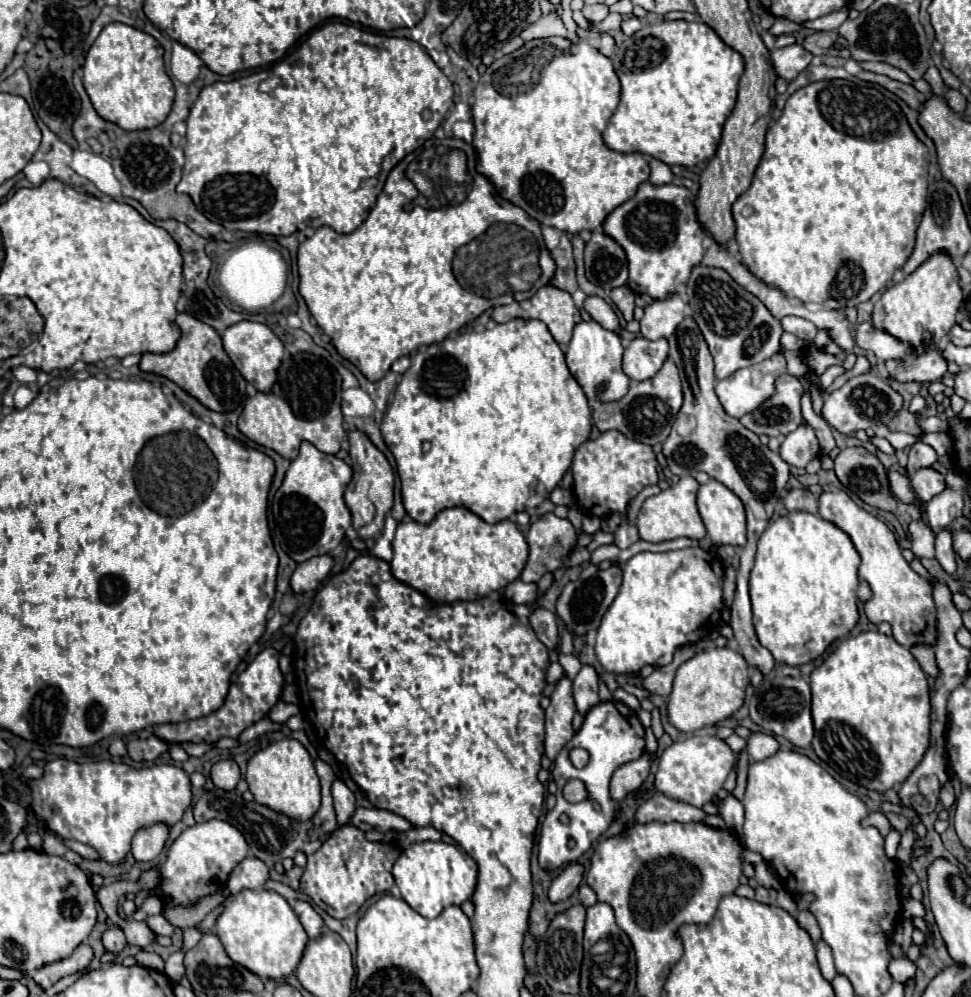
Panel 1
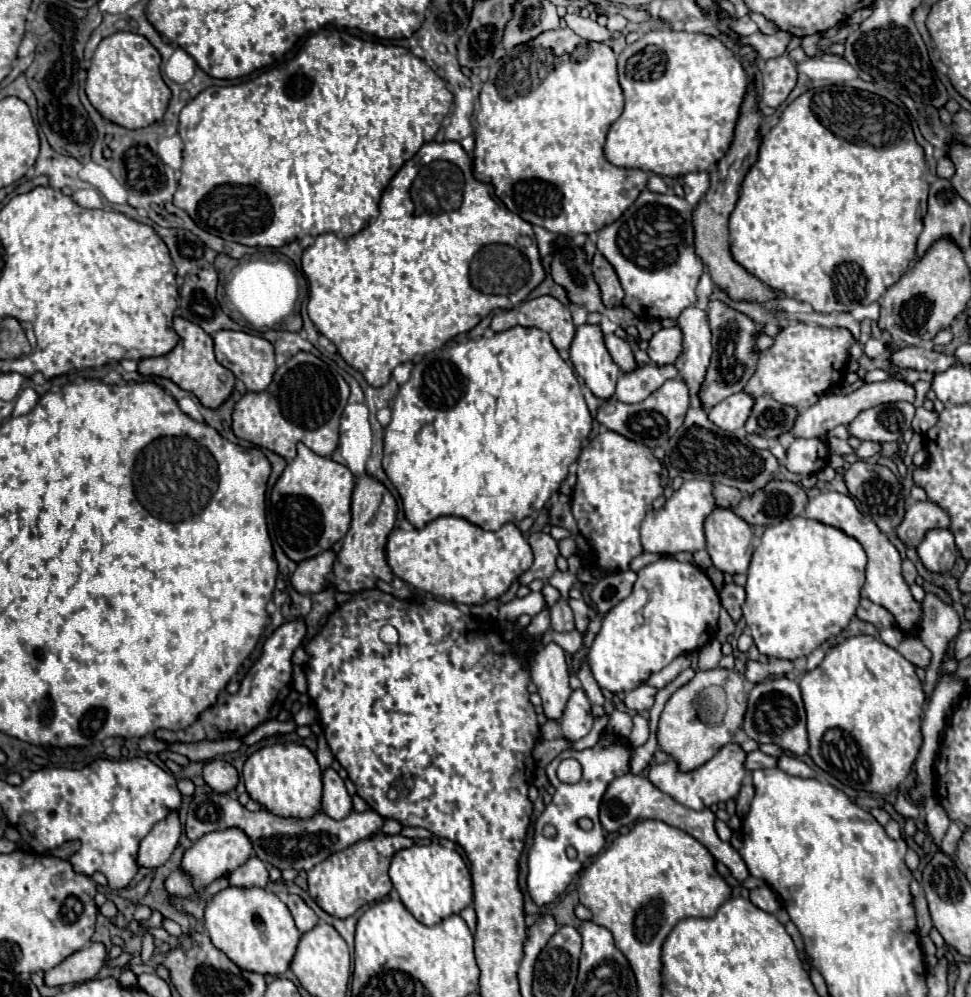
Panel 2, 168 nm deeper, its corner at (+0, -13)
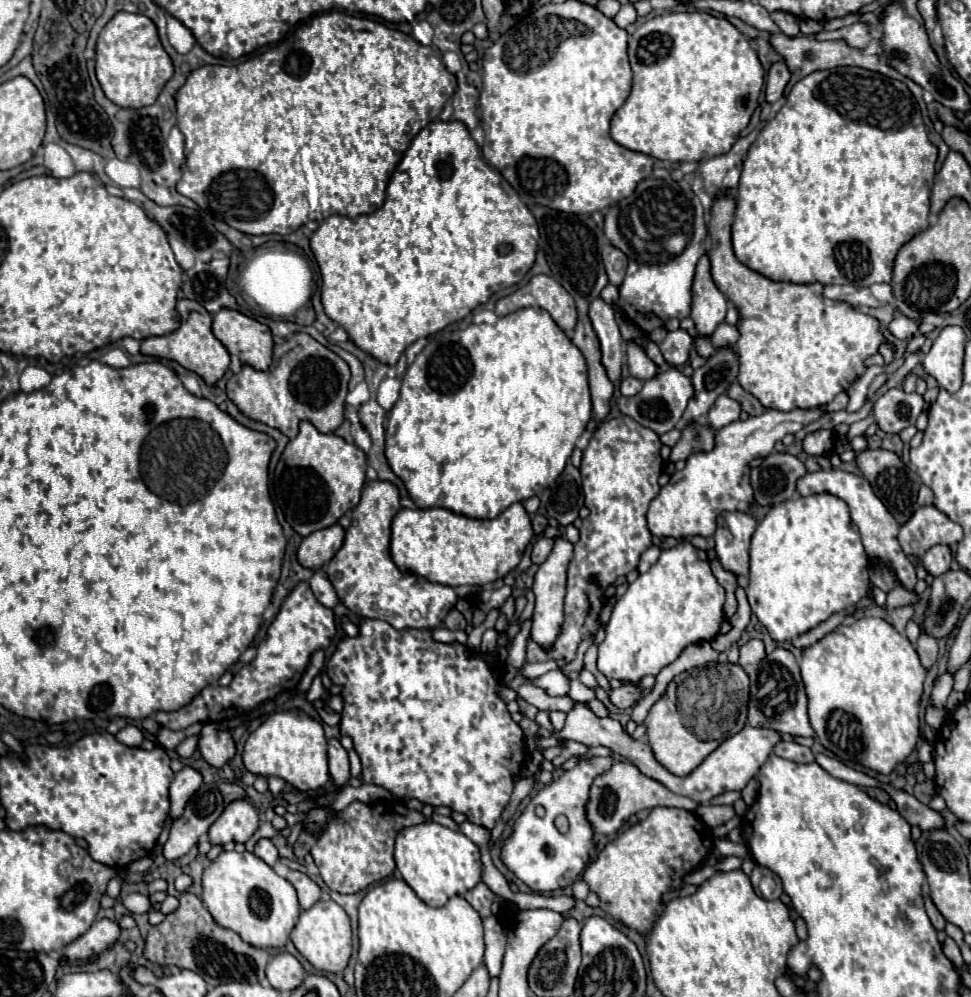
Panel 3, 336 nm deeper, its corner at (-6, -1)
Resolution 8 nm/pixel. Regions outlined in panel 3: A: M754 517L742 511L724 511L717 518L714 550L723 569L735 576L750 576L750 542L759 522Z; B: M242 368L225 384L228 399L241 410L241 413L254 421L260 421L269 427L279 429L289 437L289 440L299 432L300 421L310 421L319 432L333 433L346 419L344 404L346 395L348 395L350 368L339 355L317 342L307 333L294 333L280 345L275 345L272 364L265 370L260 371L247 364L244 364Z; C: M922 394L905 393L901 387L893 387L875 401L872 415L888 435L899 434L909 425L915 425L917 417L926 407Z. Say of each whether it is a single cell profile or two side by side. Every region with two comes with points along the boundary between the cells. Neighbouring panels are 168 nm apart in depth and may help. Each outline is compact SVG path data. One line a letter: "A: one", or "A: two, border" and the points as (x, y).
A: one
B: one
C: one

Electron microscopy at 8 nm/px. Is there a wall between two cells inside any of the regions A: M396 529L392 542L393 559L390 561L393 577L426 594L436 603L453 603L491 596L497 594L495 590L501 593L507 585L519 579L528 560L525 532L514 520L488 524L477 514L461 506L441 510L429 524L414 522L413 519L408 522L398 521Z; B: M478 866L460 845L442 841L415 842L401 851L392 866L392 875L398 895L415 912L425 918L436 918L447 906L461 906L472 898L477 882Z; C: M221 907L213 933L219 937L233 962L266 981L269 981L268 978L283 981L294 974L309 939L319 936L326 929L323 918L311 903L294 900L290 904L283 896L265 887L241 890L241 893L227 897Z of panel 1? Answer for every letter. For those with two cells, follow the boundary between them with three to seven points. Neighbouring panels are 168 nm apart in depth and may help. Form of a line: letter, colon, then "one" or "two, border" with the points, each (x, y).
A: one
B: one
C: two, border (291, 904), (291, 909), (300, 921), (304, 932), (310, 938)

